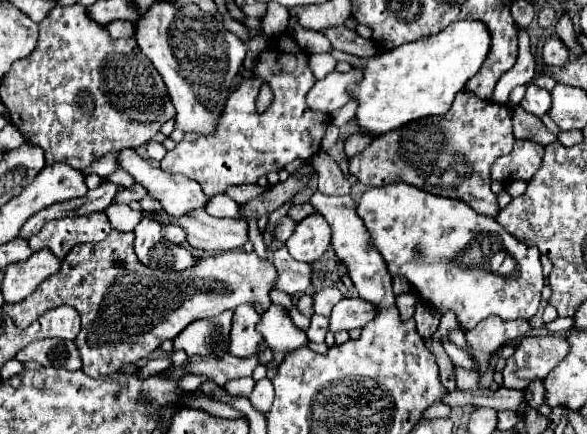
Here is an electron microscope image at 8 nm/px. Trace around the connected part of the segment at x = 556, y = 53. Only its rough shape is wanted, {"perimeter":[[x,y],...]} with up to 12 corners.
{"perimeter":[[558,35],[546,39],[542,59],[548,65],[564,65],[568,47]]}

